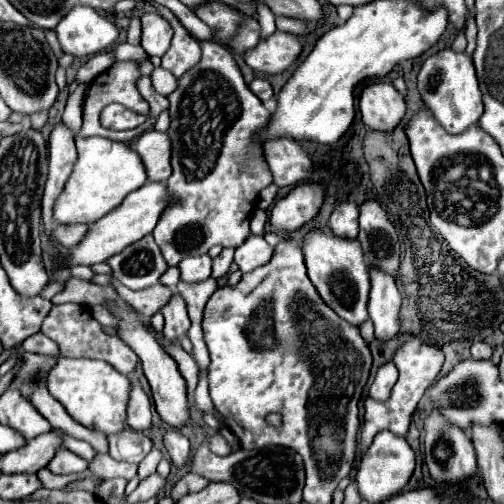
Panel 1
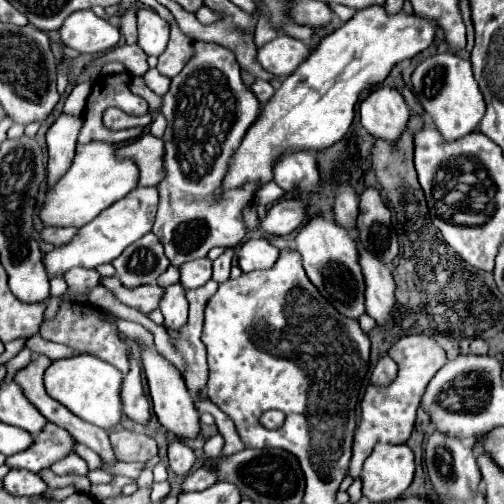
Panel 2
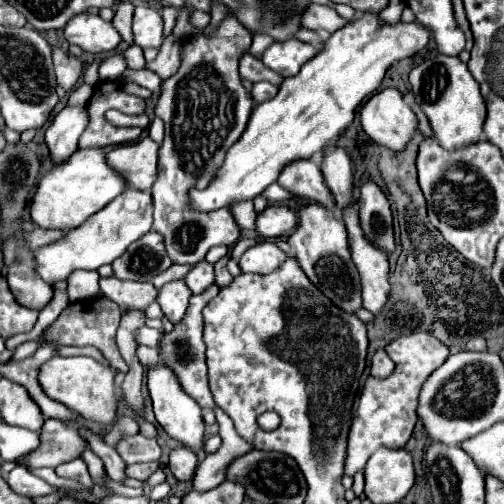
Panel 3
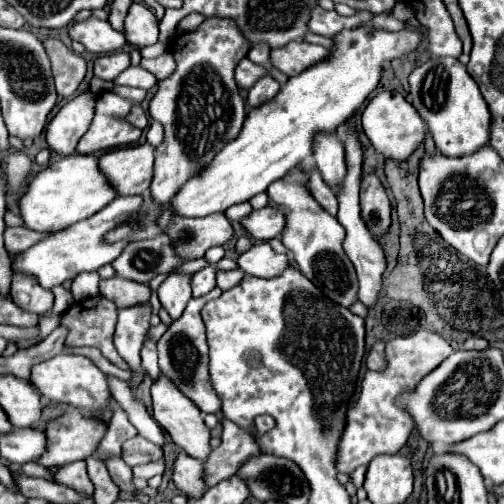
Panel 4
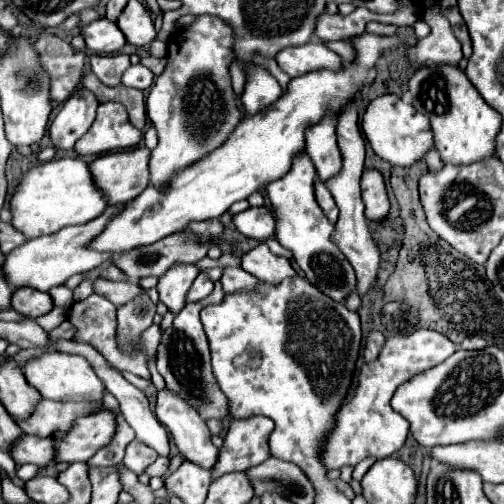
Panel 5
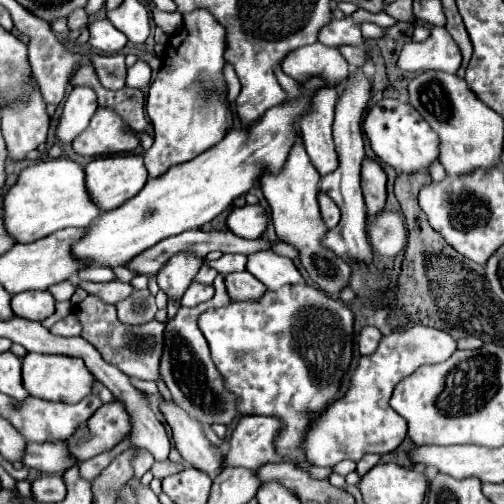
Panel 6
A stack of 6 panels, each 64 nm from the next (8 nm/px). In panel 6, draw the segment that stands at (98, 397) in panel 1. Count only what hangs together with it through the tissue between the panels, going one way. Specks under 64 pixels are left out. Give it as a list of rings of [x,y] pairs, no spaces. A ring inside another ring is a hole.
[[[26,354],[22,358],[22,384],[24,388],[38,398],[44,400],[60,400],[60,402],[80,402],[90,394],[90,384],[94,376],[88,372],[80,358],[70,356],[46,356],[46,354]]]

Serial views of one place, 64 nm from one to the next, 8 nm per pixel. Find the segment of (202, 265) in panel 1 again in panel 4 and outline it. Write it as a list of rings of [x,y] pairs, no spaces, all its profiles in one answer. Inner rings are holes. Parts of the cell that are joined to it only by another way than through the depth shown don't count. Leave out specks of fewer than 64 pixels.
[[[206,266],[192,276],[192,298],[208,294],[216,286],[216,268]]]

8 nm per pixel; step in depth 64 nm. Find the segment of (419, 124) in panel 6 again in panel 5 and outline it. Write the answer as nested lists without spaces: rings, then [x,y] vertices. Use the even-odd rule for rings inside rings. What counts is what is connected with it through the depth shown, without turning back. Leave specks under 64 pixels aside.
[[[386,94],[386,96],[380,96],[370,102],[370,106],[366,108],[364,118],[362,118],[362,130],[364,130],[370,146],[374,148],[374,152],[382,160],[390,162],[392,166],[410,168],[412,164],[422,160],[434,146],[434,134],[432,134],[428,118],[424,118],[420,112],[416,112],[416,108],[412,104],[402,102],[394,94]]]

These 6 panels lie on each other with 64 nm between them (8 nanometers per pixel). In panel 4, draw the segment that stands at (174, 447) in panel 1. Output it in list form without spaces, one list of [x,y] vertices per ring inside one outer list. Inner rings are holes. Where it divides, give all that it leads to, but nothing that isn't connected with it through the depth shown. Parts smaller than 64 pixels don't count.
[[[180,452],[174,462],[174,486],[190,500],[198,500],[206,492],[204,464]]]

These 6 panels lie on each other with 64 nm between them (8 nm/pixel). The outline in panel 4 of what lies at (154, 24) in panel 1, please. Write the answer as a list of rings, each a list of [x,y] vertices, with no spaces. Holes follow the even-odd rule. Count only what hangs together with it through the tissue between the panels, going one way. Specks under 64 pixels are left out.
[[[132,2],[126,14],[126,20],[124,20],[124,34],[126,34],[126,40],[138,48],[156,44],[158,42],[158,20],[152,14],[152,10],[148,10],[144,4]]]

